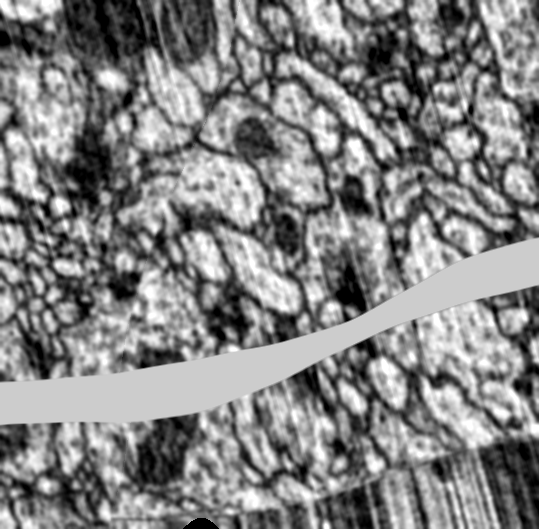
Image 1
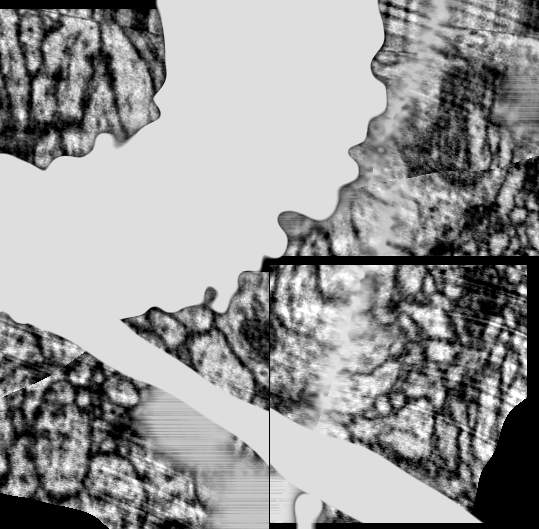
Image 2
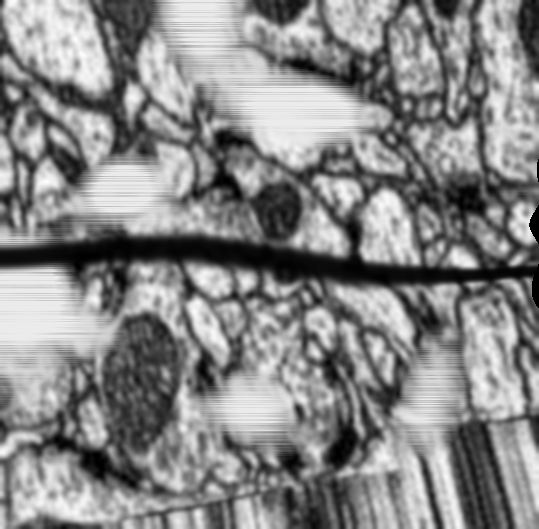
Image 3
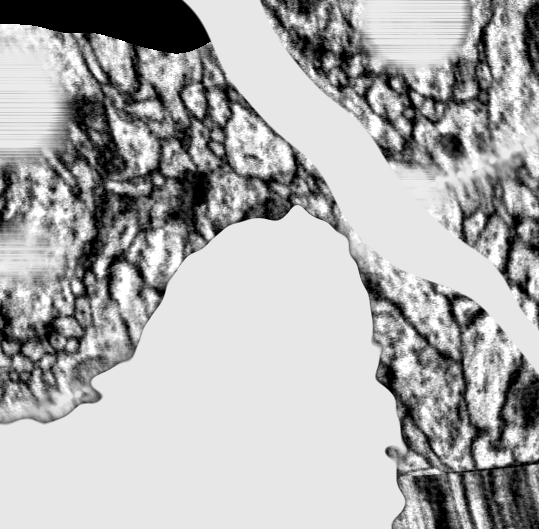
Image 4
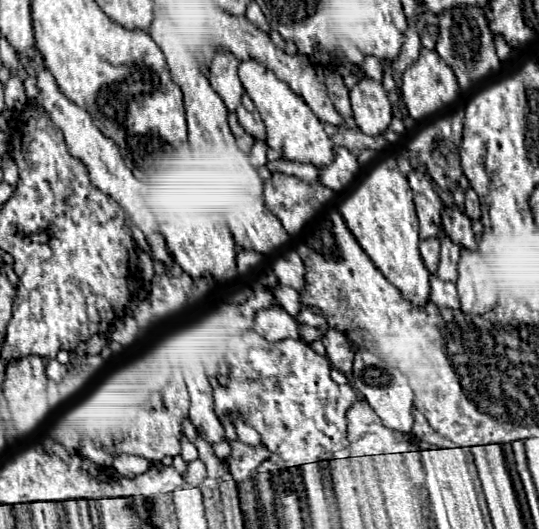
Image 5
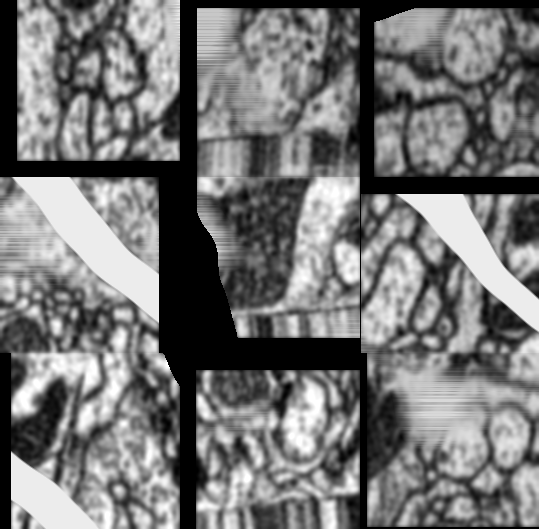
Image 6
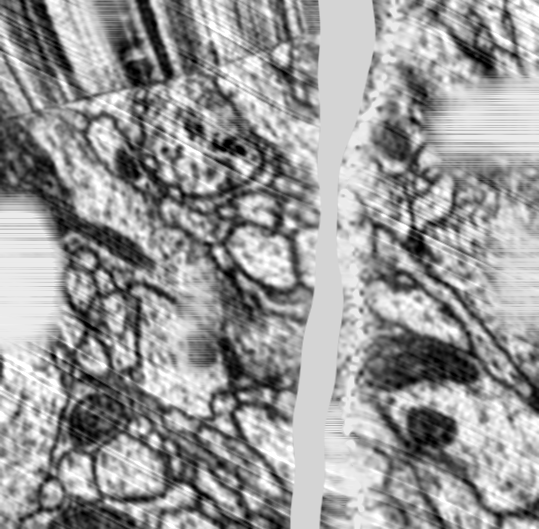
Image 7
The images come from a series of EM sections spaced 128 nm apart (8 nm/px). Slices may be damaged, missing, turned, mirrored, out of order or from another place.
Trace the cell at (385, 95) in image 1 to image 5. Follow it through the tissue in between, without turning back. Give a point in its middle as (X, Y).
(372, 110)

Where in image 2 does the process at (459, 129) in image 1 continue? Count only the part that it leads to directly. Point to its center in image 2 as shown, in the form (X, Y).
(63, 351)

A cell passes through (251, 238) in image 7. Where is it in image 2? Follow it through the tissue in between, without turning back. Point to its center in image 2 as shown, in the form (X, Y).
(298, 307)

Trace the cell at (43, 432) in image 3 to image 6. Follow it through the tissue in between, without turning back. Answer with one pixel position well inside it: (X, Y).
(305, 413)

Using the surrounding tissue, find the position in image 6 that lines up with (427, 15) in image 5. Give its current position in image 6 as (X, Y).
(420, 52)

